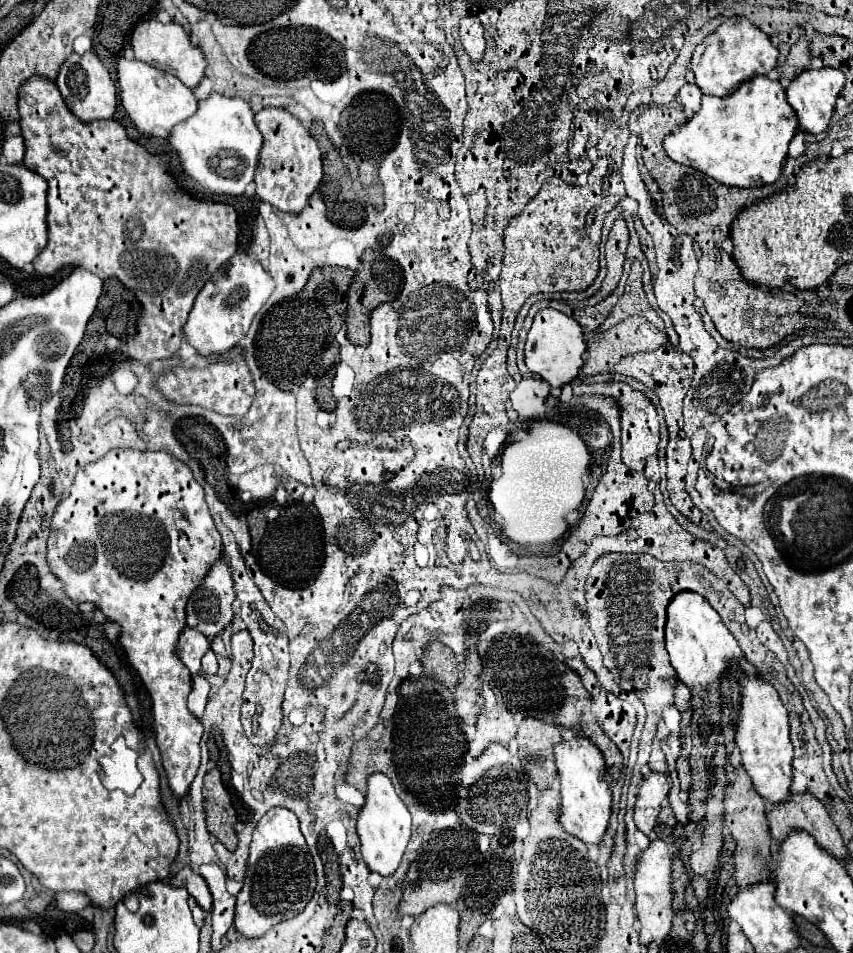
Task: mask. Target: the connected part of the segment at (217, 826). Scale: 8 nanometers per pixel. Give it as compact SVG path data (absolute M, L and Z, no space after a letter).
M214 768L204 776L204 812L208 830L228 848L234 850L238 838L234 834L236 810L232 806L230 794L220 782L220 770Z

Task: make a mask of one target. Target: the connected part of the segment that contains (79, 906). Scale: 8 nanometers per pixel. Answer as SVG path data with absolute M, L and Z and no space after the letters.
M58 892L55 895L55 904L64 912L75 913L86 908L90 900L78 892Z

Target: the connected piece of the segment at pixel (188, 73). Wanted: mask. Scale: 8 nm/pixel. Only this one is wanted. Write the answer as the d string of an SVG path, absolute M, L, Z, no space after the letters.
M144 20L140 22L132 36L130 36L130 44L134 48L134 56L140 62L146 62L158 70L164 70L168 74L174 74L176 78L180 78L188 88L194 88L200 78L204 76L204 68L206 68L206 60L200 52L198 46L194 46L190 42L190 36L184 32L182 26L170 22L170 24L162 24L158 20Z

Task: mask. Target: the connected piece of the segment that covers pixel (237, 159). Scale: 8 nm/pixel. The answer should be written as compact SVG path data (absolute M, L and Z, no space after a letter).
M212 92L206 100L198 102L192 118L170 130L168 142L184 172L204 190L240 196L252 182L256 158L262 148L262 134L254 124L254 112L242 98L226 98Z

